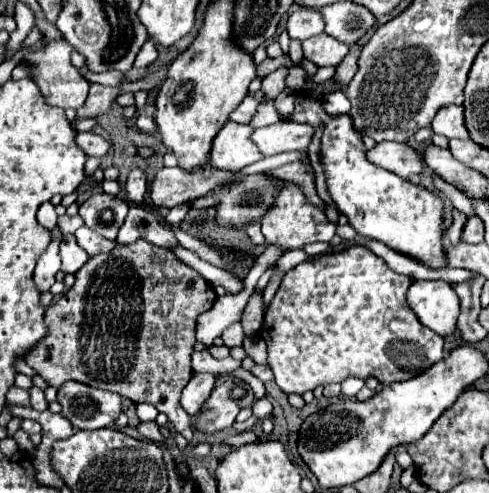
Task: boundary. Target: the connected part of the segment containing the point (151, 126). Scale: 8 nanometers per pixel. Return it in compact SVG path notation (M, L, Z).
M151 105L140 114L140 118L136 120L136 126L144 133L158 132L158 126L154 122L155 105Z

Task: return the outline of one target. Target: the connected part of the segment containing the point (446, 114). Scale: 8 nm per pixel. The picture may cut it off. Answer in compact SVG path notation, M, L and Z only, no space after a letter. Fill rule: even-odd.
M444 106L438 110L432 122L434 134L442 134L446 138L462 138L468 140L468 128L464 126L464 108L462 106Z

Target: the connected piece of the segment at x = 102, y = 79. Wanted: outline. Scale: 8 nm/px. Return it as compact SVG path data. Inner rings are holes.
M80 70L80 74L82 74L88 82L98 82L98 84L104 84L104 86L120 86L120 84L126 84L124 74L118 72L118 70L110 70L110 72L102 72L102 74L94 74L94 72Z

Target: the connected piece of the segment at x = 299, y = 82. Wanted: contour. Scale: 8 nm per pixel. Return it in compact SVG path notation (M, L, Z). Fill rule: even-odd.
M290 66L288 68L286 88L290 88L290 90L304 90L304 80L306 80L306 72L300 66Z

